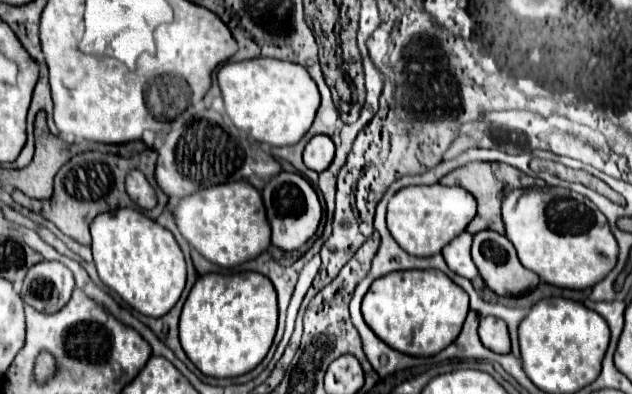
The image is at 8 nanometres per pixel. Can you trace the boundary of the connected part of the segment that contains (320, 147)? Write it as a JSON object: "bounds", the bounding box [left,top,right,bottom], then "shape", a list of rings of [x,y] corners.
{"bounds":[304,136,334,170],"shape":[[[314,136],[304,148],[304,164],[314,170],[326,170],[334,160],[334,142],[328,136]]]}

